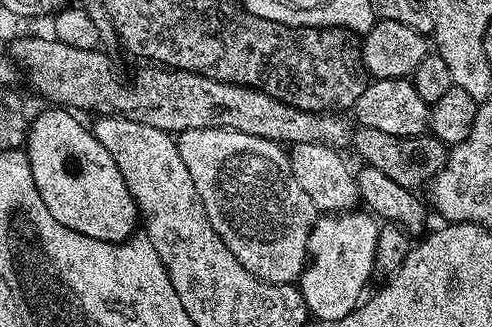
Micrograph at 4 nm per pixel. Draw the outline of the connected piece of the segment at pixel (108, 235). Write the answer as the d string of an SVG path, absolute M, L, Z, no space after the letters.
M50 106L47 112L42 112L38 117L33 117L26 133L24 151L30 169L32 178L36 182L36 190L40 190L40 198L44 198L44 206L60 222L76 230L85 236L91 236L97 240L112 240L121 242L129 240L135 235L137 226L140 224L140 213L138 204L132 198L112 154L100 146L100 142L89 127L86 128L77 120L73 111L67 110L62 106Z

